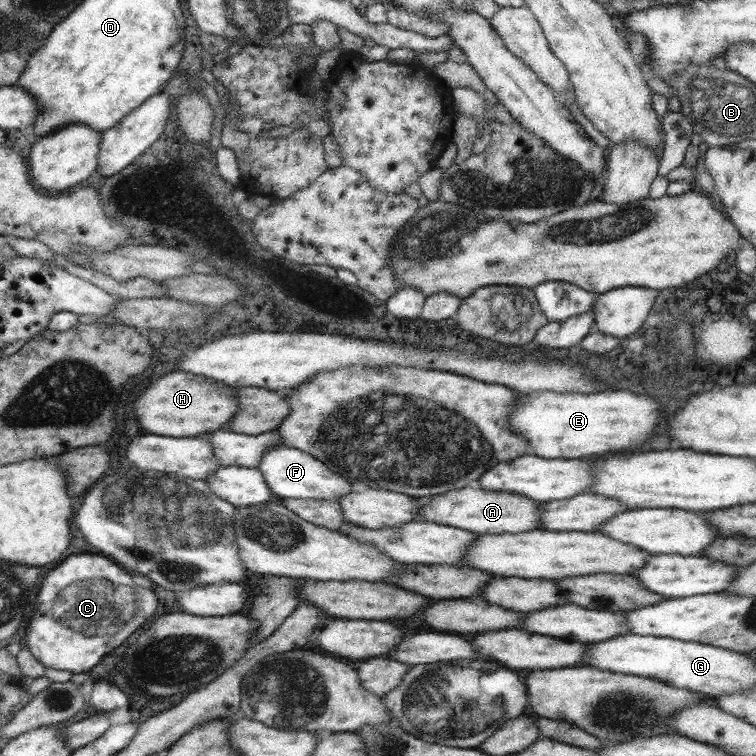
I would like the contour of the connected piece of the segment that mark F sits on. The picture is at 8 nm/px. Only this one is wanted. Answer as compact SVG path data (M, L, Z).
M272 446L261 455L257 470L264 475L264 482L268 484L268 490L273 492L275 499L335 499L355 488L341 478L341 475L329 470L325 464L305 451L293 447Z

